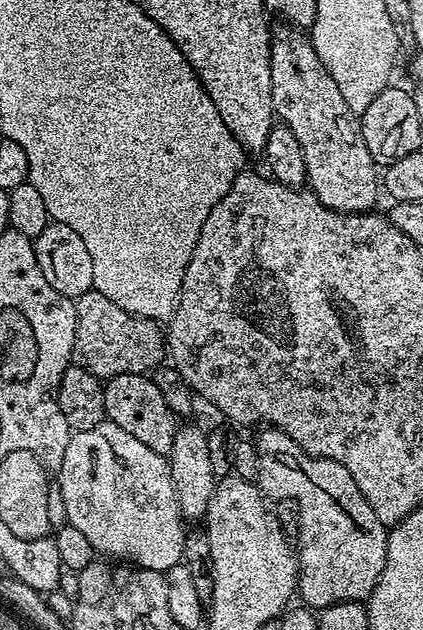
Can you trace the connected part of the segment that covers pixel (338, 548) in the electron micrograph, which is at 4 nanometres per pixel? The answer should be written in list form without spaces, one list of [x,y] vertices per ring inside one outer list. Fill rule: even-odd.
[[[265,427],[257,432],[260,433],[254,436],[258,454],[255,483],[269,501],[289,500],[296,507],[294,544],[298,549],[300,562],[299,603],[305,608],[319,610],[338,602],[367,601],[386,566],[389,529],[382,522],[378,522],[378,514],[370,510],[370,502],[362,498],[362,490],[358,490],[354,478],[350,478],[350,470],[346,470],[346,466],[338,466],[338,462],[321,456],[304,455],[302,446],[298,446],[294,438],[277,428]]]

